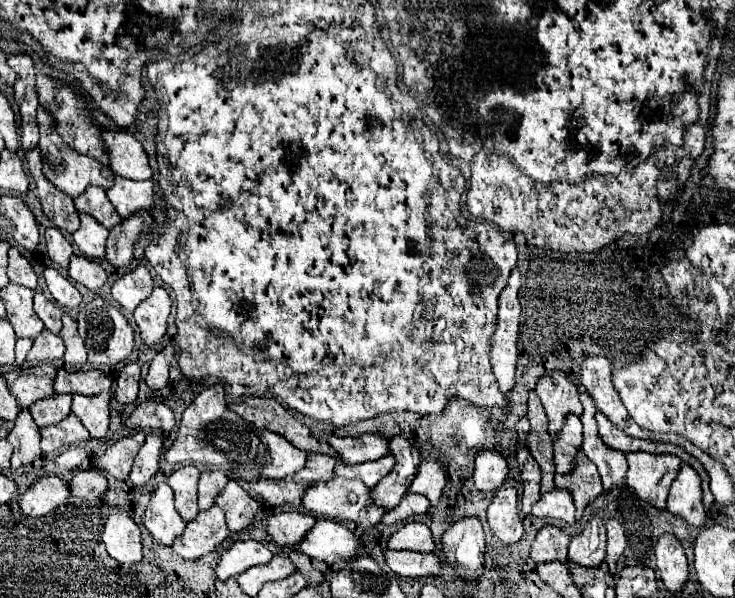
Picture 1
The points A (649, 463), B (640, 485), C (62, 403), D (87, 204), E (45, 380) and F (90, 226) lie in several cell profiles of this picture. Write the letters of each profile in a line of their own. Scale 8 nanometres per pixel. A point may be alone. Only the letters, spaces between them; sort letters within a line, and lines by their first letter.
A B
C
D
E
F

